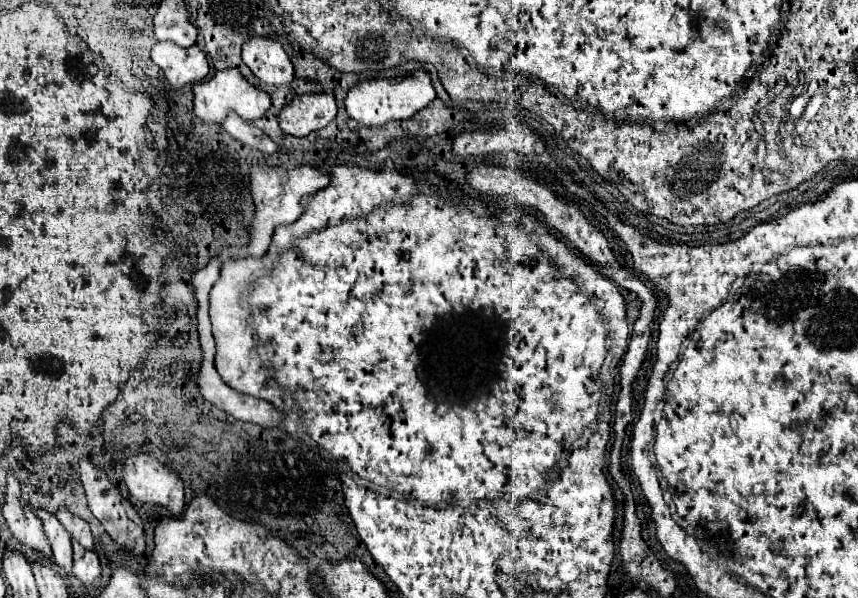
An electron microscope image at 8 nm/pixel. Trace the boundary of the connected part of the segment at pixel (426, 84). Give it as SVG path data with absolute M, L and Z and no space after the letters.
M423 68L415 70L413 76L407 76L403 80L397 80L397 84L391 84L395 80L391 78L371 78L371 80L359 80L349 94L345 96L347 114L357 120L363 126L383 126L389 120L405 120L411 118L415 112L423 110L437 94L431 84L429 72Z

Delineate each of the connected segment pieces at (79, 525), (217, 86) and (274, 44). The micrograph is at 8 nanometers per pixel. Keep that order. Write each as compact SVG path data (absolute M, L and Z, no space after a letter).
M61 508L57 510L61 514L57 514L59 522L69 530L69 534L81 544L85 546L87 550L93 550L93 536L91 536L91 530L89 530L89 524L81 518L81 516L75 516L71 514L67 508Z
M237 68L217 70L213 74L213 78L193 84L193 94L195 94L195 100L193 100L195 102L195 114L203 122L217 122L217 124L221 124L229 110L237 112L241 118L251 122L251 120L263 116L269 110L269 106L271 106L271 96L265 90L259 90L253 84L249 84Z
M257 34L247 38L243 46L243 62L261 82L279 86L293 80L293 64L281 42L273 38L261 38Z

